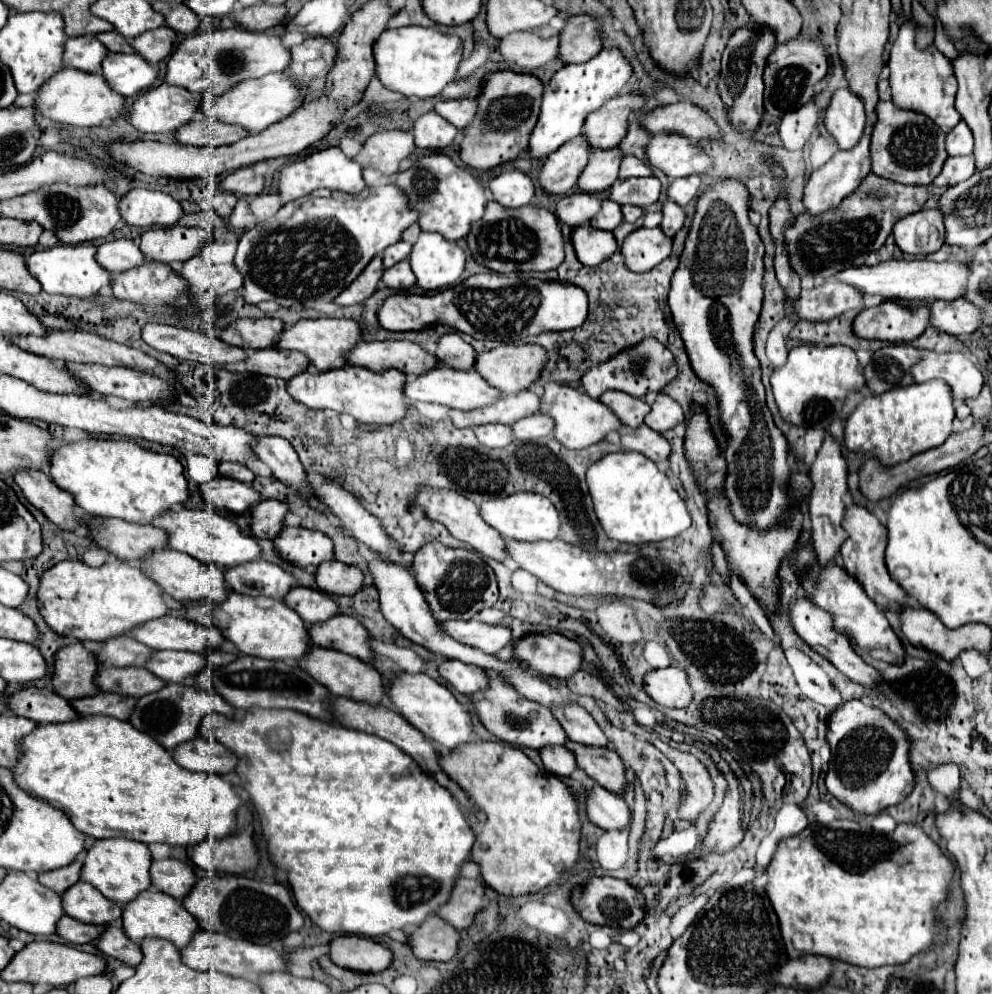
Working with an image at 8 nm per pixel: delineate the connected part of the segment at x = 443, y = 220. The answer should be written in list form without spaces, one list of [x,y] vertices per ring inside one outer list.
[[[429,154],[413,162],[407,170],[399,172],[395,184],[405,192],[409,206],[419,212],[417,224],[423,232],[437,232],[445,240],[459,240],[465,238],[471,222],[479,220],[485,212],[485,194],[483,186],[473,178],[471,172],[459,168],[449,156],[445,154]]]

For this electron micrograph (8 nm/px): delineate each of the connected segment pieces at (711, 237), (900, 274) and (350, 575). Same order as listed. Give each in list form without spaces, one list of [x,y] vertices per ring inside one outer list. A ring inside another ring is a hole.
[[[717,178],[699,198],[695,216],[691,222],[689,236],[685,240],[679,266],[671,278],[669,306],[673,322],[681,332],[691,366],[695,374],[709,382],[719,396],[721,422],[731,438],[725,460],[727,460],[727,480],[725,496],[731,502],[735,518],[751,528],[771,528],[781,512],[787,512],[791,496],[787,490],[787,480],[791,472],[789,464],[789,444],[783,432],[773,424],[773,416],[765,404],[765,388],[761,384],[759,360],[753,354],[753,330],[759,320],[763,302],[763,254],[765,246],[759,238],[757,228],[749,220],[749,192],[743,182],[735,178]]]
[[[887,260],[887,262],[879,262],[877,266],[859,266],[859,268],[847,268],[845,272],[841,272],[841,274],[837,274],[835,276],[835,280],[839,280],[839,282],[845,282],[845,284],[851,284],[851,286],[855,286],[855,288],[859,288],[861,292],[863,292],[864,296],[866,299],[870,299],[870,306],[865,306],[865,307],[871,307],[871,306],[876,306],[875,304],[880,304],[882,300],[937,300],[937,298],[941,298],[941,300],[957,300],[957,296],[961,296],[961,288],[963,288],[963,284],[965,284],[965,264],[959,264],[959,262],[931,262],[931,260]]]
[[[327,560],[315,572],[319,590],[335,596],[353,596],[363,586],[363,572],[355,566]]]

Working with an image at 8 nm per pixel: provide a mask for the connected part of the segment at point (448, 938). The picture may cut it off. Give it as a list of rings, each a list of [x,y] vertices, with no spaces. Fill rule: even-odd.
[[[437,914],[429,916],[411,934],[411,950],[421,960],[451,960],[457,954],[459,932]]]

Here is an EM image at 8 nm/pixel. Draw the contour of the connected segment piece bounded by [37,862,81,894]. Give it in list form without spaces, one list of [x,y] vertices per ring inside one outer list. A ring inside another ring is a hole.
[[[73,862],[73,864],[65,866],[65,868],[39,874],[37,880],[39,880],[41,884],[45,884],[47,888],[51,888],[53,892],[63,894],[69,886],[73,886],[75,882],[79,882],[79,870],[81,870],[81,864],[79,864],[79,862]]]

